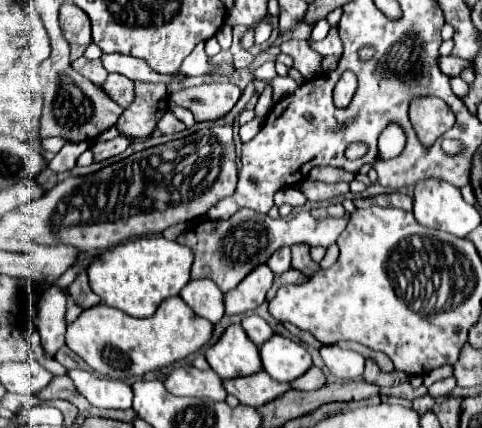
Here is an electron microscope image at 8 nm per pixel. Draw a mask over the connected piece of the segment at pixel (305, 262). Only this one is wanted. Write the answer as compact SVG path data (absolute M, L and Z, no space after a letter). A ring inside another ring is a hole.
M296 244L292 248L292 268L300 270L308 278L314 276L314 272L320 270L320 266L310 258L310 248L306 244Z

